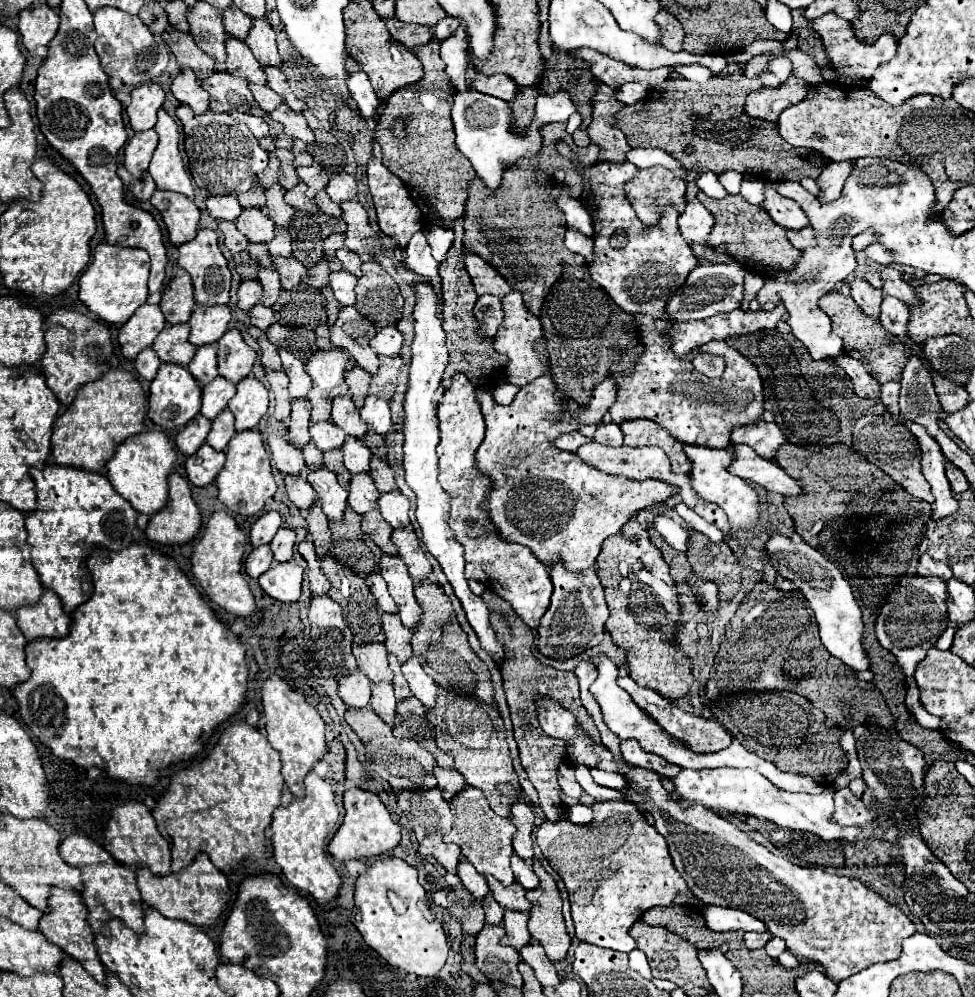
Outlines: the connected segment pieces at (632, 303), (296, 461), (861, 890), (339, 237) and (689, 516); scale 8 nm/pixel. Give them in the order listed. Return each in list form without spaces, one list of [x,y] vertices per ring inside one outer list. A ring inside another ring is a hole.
[[[598,161],[590,167],[580,167],[578,171],[584,183],[580,201],[586,205],[594,221],[596,261],[588,267],[592,279],[604,287],[626,313],[644,313],[656,319],[668,319],[664,313],[664,303],[684,285],[690,269],[698,265],[690,245],[680,235],[678,213],[674,209],[666,209],[658,225],[640,225],[640,219],[624,193],[624,183],[638,171],[628,161]]]
[[[270,435],[268,437],[268,447],[272,451],[272,457],[274,457],[274,463],[278,467],[280,473],[292,473],[292,475],[298,475],[306,465],[304,465],[304,457],[302,457],[302,451],[292,447],[286,437],[282,435]]]
[[[538,697],[534,705],[542,731],[566,743],[568,759],[574,765],[614,771],[626,777],[628,801],[654,817],[656,831],[668,843],[672,865],[696,899],[756,915],[772,935],[786,941],[796,957],[820,963],[832,981],[842,981],[874,963],[900,957],[902,941],[916,933],[916,925],[896,905],[886,903],[858,879],[830,875],[820,867],[798,867],[784,857],[772,855],[712,809],[698,803],[682,805],[662,787],[662,777],[654,771],[628,765],[624,759],[614,763],[614,755],[602,743],[592,741],[576,717],[558,701]]]
[[[332,233],[328,239],[324,239],[324,257],[328,261],[330,271],[336,271],[336,269],[342,267],[340,261],[336,259],[336,255],[334,255],[340,247],[344,247],[344,233]]]
[[[684,503],[676,505],[676,513],[682,517],[682,521],[686,523],[686,527],[690,527],[690,529],[694,529],[694,531],[698,531],[698,533],[704,535],[704,519],[702,519],[700,515],[696,515],[696,513],[694,513],[692,509],[688,509]]]

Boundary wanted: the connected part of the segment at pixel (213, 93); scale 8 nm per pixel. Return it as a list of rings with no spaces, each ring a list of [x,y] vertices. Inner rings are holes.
[[[216,71],[202,81],[202,87],[210,93],[212,111],[250,111],[254,107],[254,97],[248,89],[248,81],[242,77],[232,77],[226,71]]]

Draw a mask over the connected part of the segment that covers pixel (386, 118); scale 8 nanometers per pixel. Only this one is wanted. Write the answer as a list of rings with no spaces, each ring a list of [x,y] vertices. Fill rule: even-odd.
[[[432,39],[428,45],[416,47],[416,57],[424,65],[424,77],[416,85],[408,85],[400,91],[396,91],[384,105],[384,113],[374,129],[374,141],[382,147],[382,161],[396,173],[408,191],[412,193],[412,199],[420,205],[422,209],[422,223],[432,227],[442,227],[442,229],[452,229],[452,223],[462,217],[464,213],[464,201],[466,201],[466,187],[468,183],[476,177],[476,171],[472,169],[470,161],[456,149],[454,145],[454,129],[452,129],[452,119],[450,119],[450,109],[452,109],[452,97],[454,97],[454,85],[446,73],[446,65],[438,55],[440,43]],[[396,119],[402,119],[406,123],[406,139],[400,139],[392,133],[392,123]]]

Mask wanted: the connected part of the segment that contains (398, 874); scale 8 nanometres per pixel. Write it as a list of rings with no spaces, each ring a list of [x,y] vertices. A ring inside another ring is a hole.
[[[396,857],[378,859],[374,865],[368,867],[364,875],[358,877],[354,901],[356,915],[352,917],[352,923],[360,931],[366,945],[370,945],[382,959],[386,959],[392,967],[402,969],[406,973],[414,973],[418,977],[436,977],[440,973],[450,947],[442,925],[428,907],[426,891],[418,883],[418,873],[414,867]],[[388,891],[394,891],[402,897],[408,907],[404,915],[396,915],[390,905]]]

